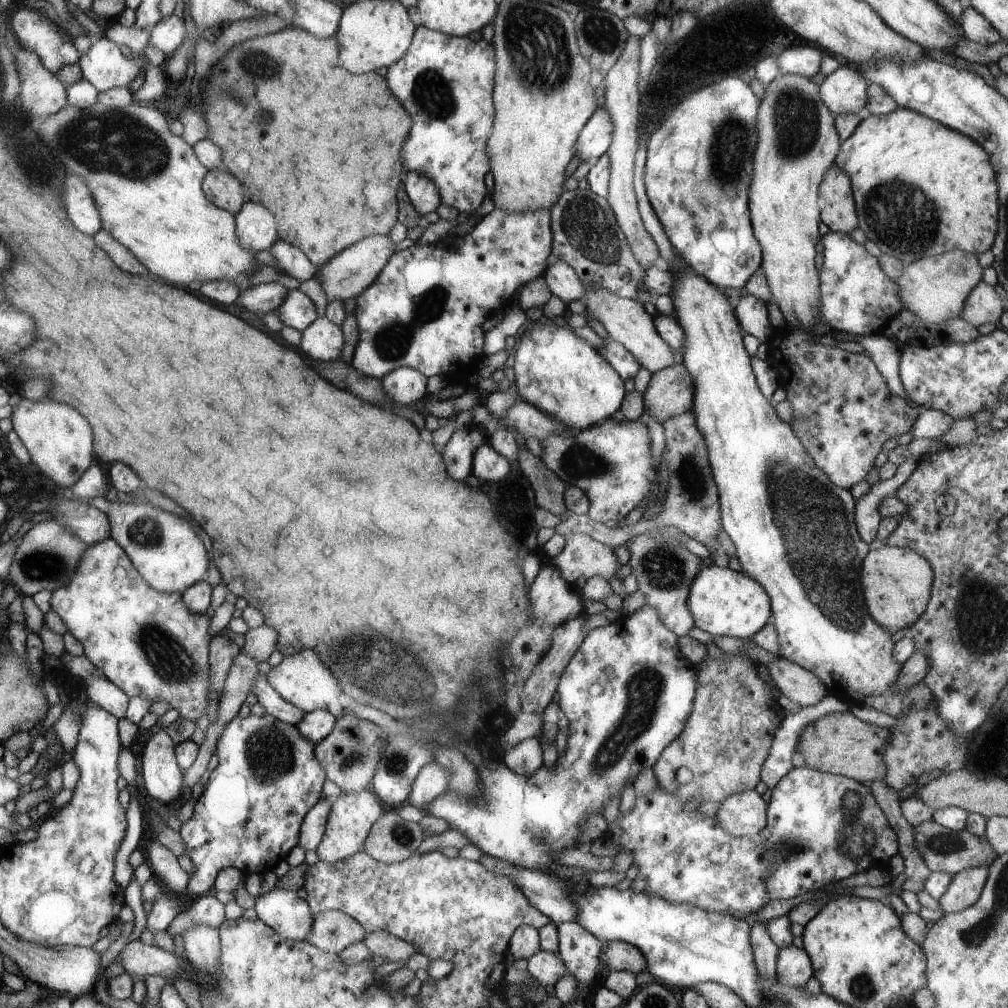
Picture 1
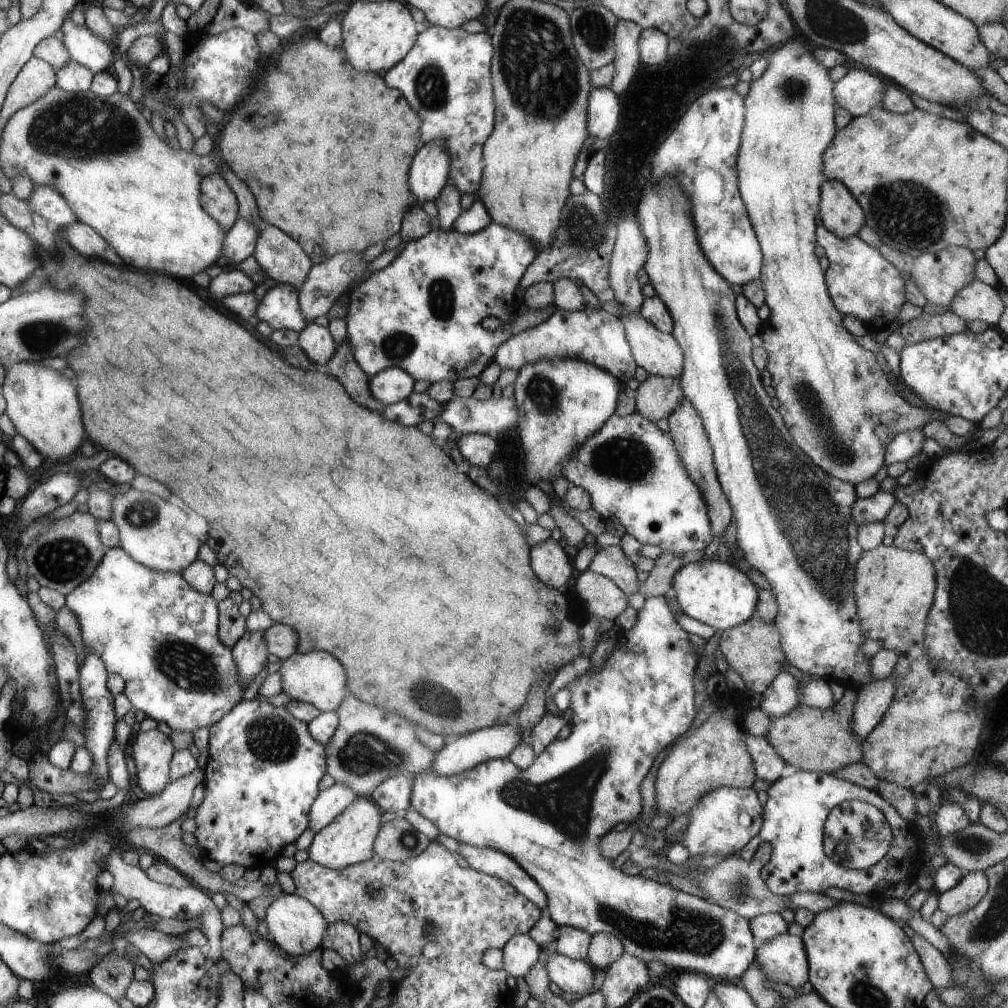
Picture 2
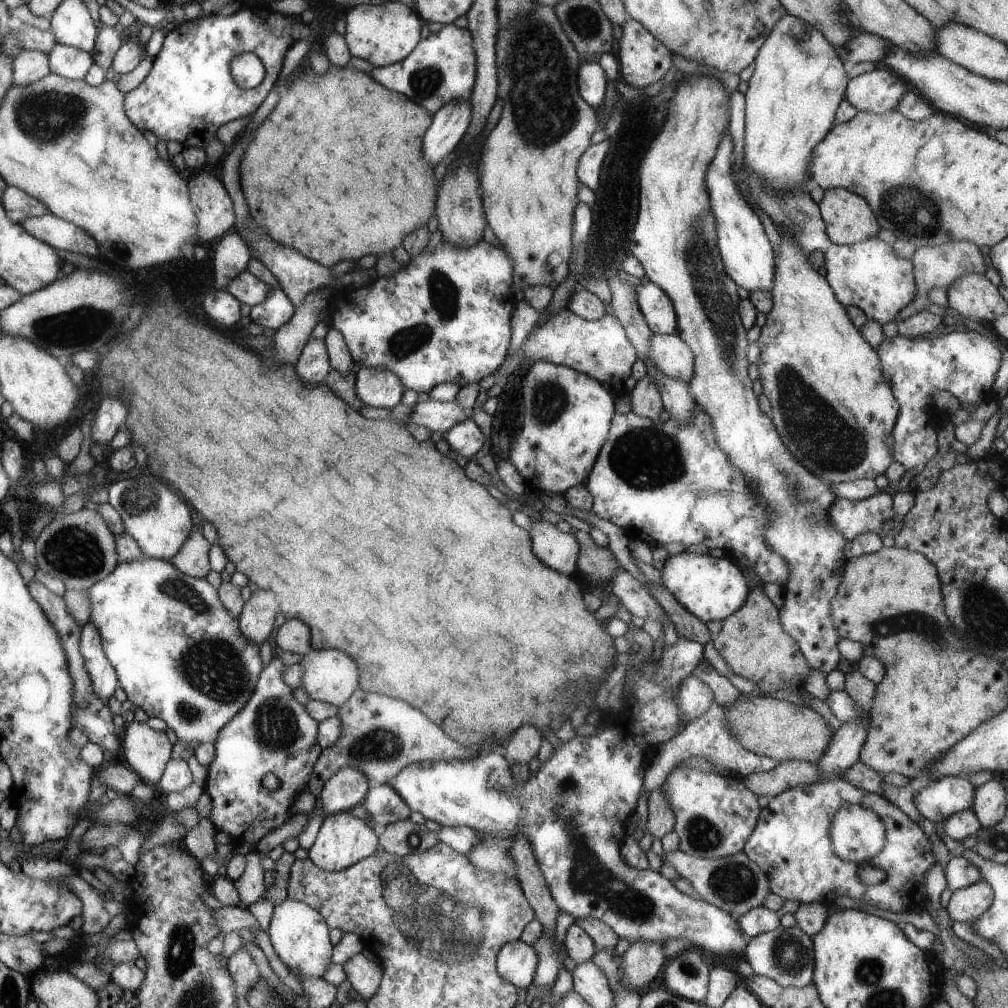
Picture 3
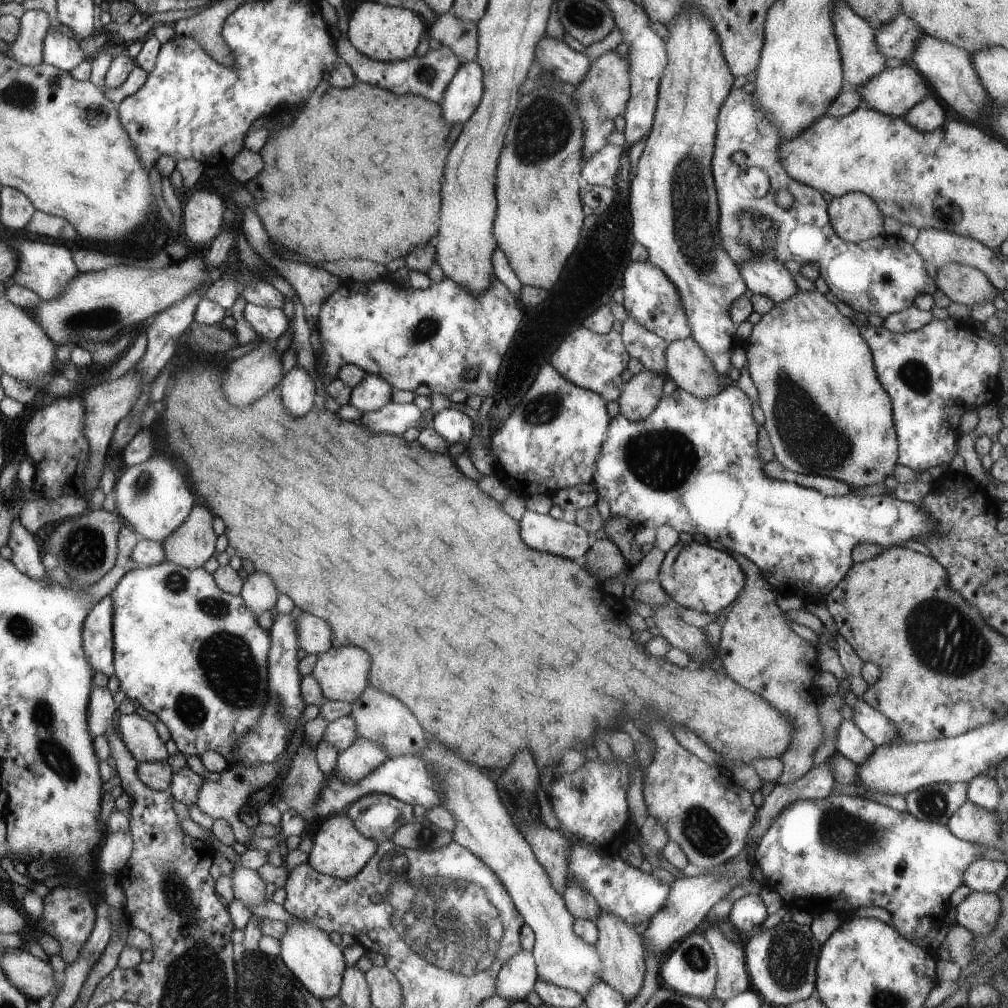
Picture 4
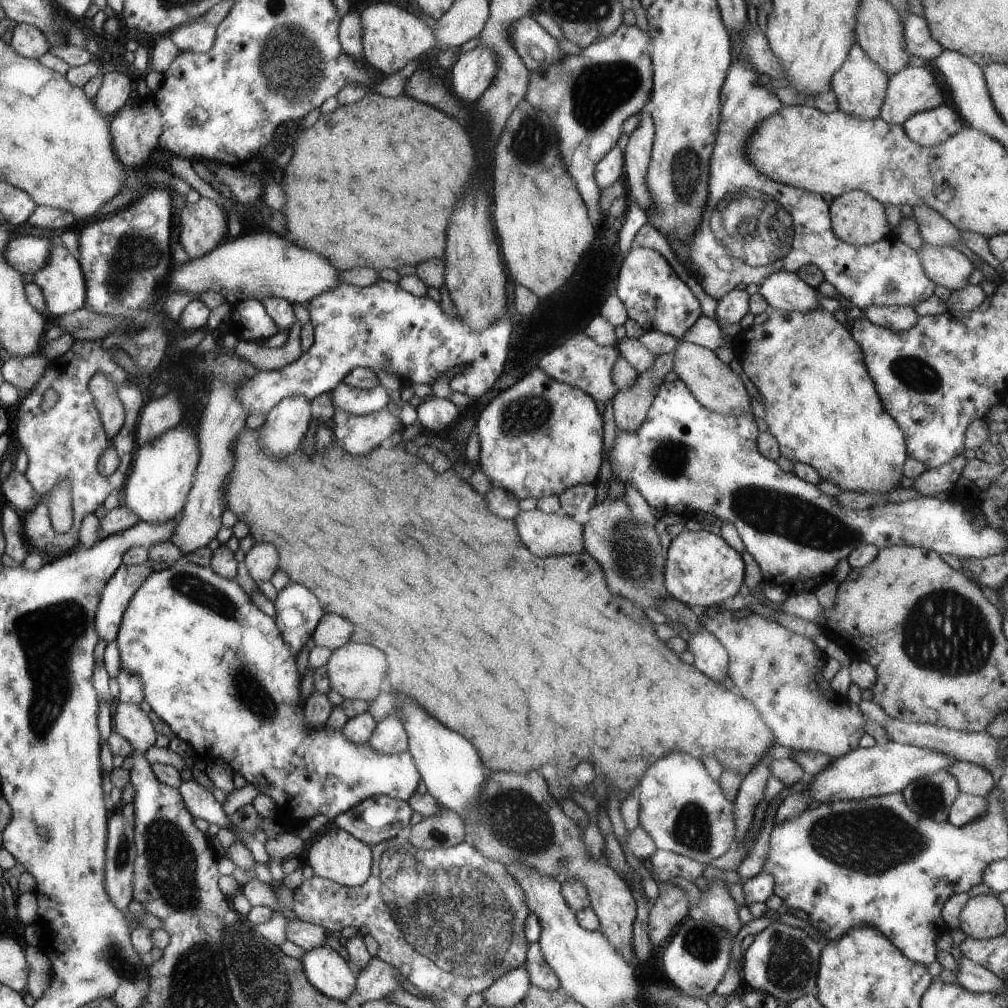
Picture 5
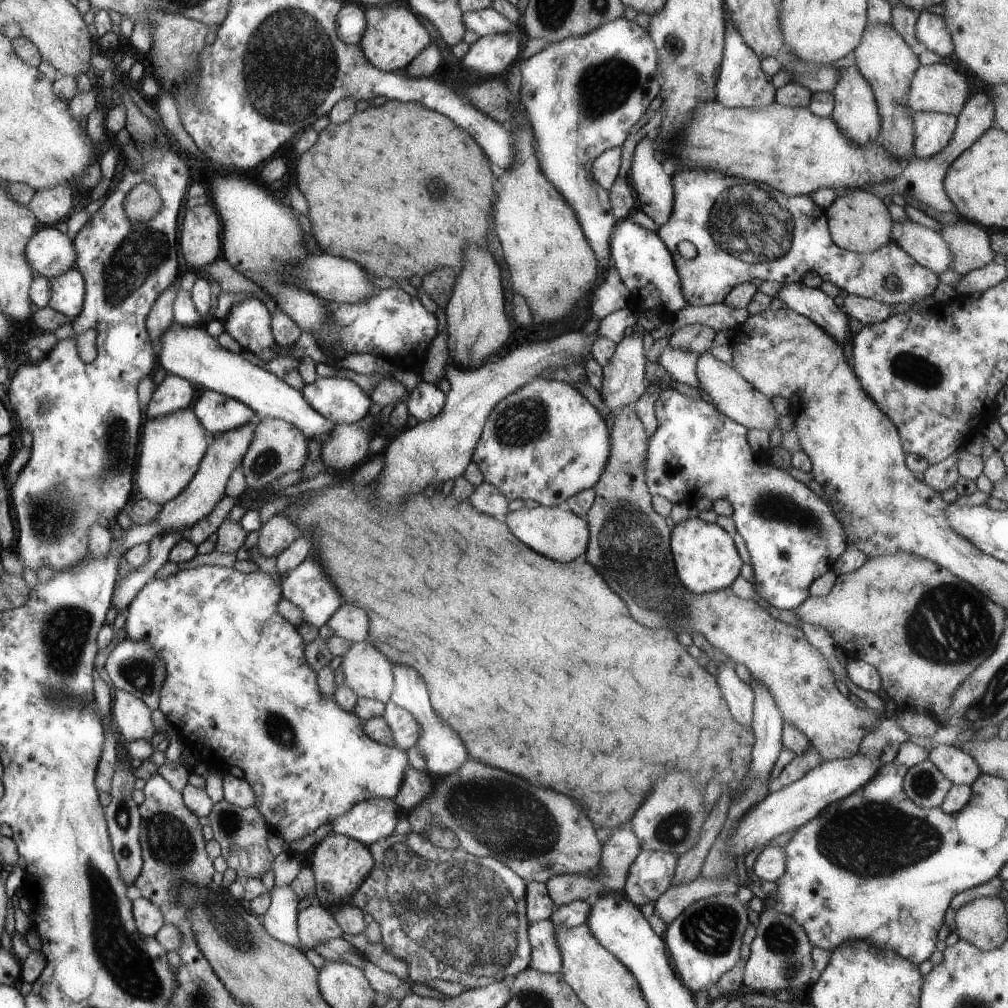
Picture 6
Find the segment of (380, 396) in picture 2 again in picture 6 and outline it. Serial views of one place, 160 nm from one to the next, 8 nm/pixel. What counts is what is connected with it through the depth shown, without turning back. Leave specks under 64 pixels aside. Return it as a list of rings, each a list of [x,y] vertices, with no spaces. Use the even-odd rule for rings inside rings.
[[[318,377],[301,390],[306,402],[334,425],[352,425],[369,413],[372,397],[351,381],[340,377]]]

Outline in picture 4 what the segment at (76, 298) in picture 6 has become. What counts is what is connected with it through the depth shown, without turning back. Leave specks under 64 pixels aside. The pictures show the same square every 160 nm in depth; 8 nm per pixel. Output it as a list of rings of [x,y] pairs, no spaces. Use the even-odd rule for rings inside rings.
[[[22,239],[12,242],[15,244],[15,251],[18,251],[19,254],[19,267],[12,277],[19,285],[33,290],[43,301],[57,299],[77,278],[79,271],[72,259],[73,253],[68,245],[60,242],[48,244],[48,242]]]

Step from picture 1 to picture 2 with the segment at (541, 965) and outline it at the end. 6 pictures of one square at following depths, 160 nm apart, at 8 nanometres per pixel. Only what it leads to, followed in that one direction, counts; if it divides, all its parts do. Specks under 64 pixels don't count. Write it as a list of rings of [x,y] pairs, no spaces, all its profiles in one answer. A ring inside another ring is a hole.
[[[556,952],[546,961],[550,983],[557,991],[583,997],[594,993],[594,967],[586,961],[571,959]]]

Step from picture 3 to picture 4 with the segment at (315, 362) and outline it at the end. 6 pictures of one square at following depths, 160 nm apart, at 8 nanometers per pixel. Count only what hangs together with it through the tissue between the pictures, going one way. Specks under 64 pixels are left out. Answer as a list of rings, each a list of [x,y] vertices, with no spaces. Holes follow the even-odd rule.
[[[295,366],[286,374],[280,382],[282,390],[282,402],[286,404],[286,410],[290,416],[304,416],[308,410],[312,410],[316,382],[303,367]]]

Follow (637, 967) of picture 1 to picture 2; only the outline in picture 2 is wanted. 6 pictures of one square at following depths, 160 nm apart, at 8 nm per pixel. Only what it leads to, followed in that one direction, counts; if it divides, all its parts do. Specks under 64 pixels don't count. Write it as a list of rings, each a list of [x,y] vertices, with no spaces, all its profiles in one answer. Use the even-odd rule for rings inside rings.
[[[610,933],[591,935],[587,960],[599,970],[606,970],[624,952],[619,938]]]

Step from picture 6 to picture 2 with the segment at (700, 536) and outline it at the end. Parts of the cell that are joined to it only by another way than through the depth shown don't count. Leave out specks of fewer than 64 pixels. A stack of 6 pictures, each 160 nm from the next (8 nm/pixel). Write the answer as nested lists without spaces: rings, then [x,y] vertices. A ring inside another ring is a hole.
[[[703,558],[679,568],[673,575],[671,588],[676,592],[675,600],[690,618],[712,626],[717,631],[738,626],[754,617],[758,591],[750,578],[728,561]]]

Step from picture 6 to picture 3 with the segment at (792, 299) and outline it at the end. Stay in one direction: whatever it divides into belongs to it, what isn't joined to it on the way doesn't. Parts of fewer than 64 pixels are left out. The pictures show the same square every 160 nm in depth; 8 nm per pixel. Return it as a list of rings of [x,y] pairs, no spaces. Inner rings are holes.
[[[727,127],[706,173],[710,204],[717,224],[717,245],[726,274],[738,286],[746,288],[750,293],[754,291],[771,292],[777,267],[776,255],[756,212],[740,196],[739,188],[732,175],[733,148],[734,144]]]

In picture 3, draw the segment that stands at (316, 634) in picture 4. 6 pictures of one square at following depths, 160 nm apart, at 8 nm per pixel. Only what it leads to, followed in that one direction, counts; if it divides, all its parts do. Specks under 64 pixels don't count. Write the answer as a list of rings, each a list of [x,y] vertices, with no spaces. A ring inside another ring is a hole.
[[[287,619],[276,634],[276,644],[276,648],[304,656],[312,650],[311,630],[303,620]]]

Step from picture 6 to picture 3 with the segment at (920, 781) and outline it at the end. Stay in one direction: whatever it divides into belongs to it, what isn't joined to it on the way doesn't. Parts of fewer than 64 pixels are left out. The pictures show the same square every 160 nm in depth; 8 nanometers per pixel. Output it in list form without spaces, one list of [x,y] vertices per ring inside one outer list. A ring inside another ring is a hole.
[[[942,777],[919,790],[913,801],[918,812],[937,825],[946,817],[970,809],[975,787],[968,777]]]

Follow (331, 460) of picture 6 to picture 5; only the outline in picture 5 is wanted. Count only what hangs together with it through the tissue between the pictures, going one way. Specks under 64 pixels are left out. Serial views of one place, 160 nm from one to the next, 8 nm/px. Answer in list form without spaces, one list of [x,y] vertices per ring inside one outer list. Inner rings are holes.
[[[386,409],[364,416],[336,411],[331,419],[333,420],[332,442],[336,442],[340,448],[344,448],[354,456],[370,454],[370,450],[378,448],[382,440],[386,440],[392,432],[397,431],[400,424],[404,426],[399,417],[390,415]]]

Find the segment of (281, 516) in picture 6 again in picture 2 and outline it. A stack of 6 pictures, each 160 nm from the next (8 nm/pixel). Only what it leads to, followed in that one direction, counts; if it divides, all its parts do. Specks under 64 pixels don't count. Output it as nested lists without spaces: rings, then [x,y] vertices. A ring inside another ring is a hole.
[[[246,631],[232,647],[239,677],[243,683],[252,683],[254,677],[268,664],[268,649],[264,631]]]

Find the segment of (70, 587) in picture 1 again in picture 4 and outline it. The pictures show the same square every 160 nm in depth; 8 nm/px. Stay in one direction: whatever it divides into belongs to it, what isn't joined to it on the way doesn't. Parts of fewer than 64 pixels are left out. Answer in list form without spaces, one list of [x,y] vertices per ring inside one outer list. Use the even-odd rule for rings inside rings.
[[[164,561],[159,565],[149,567],[138,566],[130,569],[116,588],[112,590],[111,596],[114,604],[114,665],[116,670],[114,674],[118,678],[119,688],[125,692],[129,699],[138,700],[141,706],[148,712],[156,714],[160,722],[164,722],[169,728],[171,739],[174,740],[180,753],[185,757],[198,755],[201,757],[205,752],[216,751],[223,756],[230,766],[242,765],[239,762],[237,753],[237,743],[249,734],[249,731],[261,720],[265,712],[266,703],[269,702],[269,680],[266,680],[266,656],[268,650],[271,650],[271,634],[268,634],[266,628],[262,628],[256,620],[254,612],[247,607],[246,600],[241,593],[227,593],[216,583],[216,578],[210,574],[203,566],[189,569],[172,561]]]

